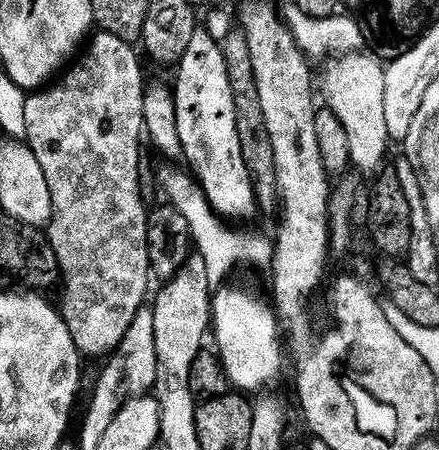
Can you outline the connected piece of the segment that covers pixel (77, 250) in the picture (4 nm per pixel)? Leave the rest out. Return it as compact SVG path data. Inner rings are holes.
M103 31L91 34L87 42L88 50L79 54L80 62L61 79L57 85L49 84L35 91L29 92L25 99L25 138L26 144L32 148L34 159L38 159L38 167L42 167L42 175L46 175L46 187L50 191L52 204L52 217L46 226L46 238L57 256L59 280L64 285L64 302L59 302L60 316L64 318L66 327L70 331L70 339L74 339L74 347L85 358L100 357L111 354L118 347L122 335L126 335L126 327L130 327L130 319L145 304L144 296L148 293L150 282L150 266L148 263L148 209L144 205L144 197L140 194L140 133L145 132L144 127L144 90L146 80L140 70L140 61L136 58L133 46L129 42L118 39L118 35L110 35Z

